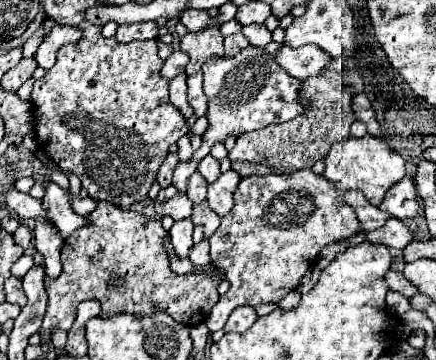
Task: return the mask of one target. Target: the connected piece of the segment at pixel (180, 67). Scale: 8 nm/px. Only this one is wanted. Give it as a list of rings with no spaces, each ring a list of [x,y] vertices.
[[[174,50],[174,52],[164,60],[164,64],[162,64],[162,68],[160,68],[160,76],[166,78],[166,80],[172,80],[174,76],[178,76],[178,74],[184,72],[186,64],[188,64],[186,52]]]

